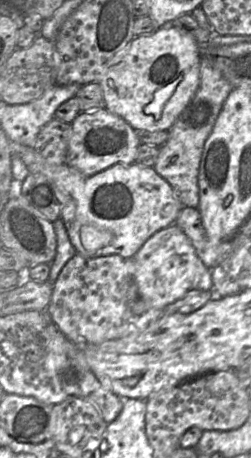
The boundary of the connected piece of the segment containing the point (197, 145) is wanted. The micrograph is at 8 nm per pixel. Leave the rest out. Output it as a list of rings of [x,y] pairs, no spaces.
[[[202,56],[199,87],[190,103],[168,129],[168,139],[160,147],[153,168],[169,183],[176,197],[184,206],[198,208],[199,166],[204,145],[233,88],[230,82],[213,66],[209,57]]]

